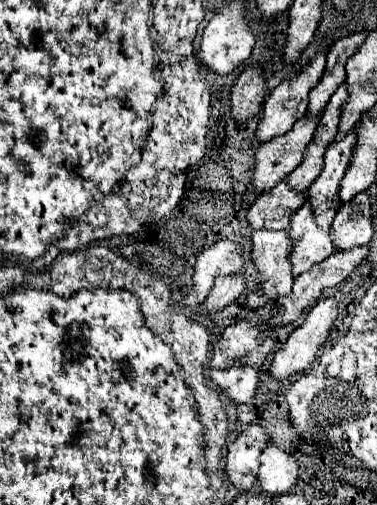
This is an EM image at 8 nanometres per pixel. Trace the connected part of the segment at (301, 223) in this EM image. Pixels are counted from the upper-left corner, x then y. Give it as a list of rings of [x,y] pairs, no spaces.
[[[304,203],[290,221],[290,263],[292,273],[298,277],[308,271],[312,265],[324,261],[334,253],[330,231],[324,231],[316,225],[312,207]]]

